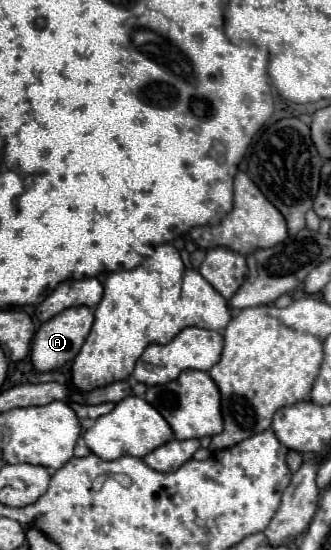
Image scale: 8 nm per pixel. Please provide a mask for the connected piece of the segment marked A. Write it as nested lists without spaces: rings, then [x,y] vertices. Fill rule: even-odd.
[[[85,305],[81,307],[69,307],[65,311],[61,311],[59,315],[55,315],[53,319],[49,319],[47,323],[43,323],[33,339],[33,347],[31,347],[31,363],[39,373],[47,373],[53,369],[63,367],[65,363],[73,361],[75,355],[79,353],[79,349],[83,347],[89,331],[93,327],[93,311]]]

